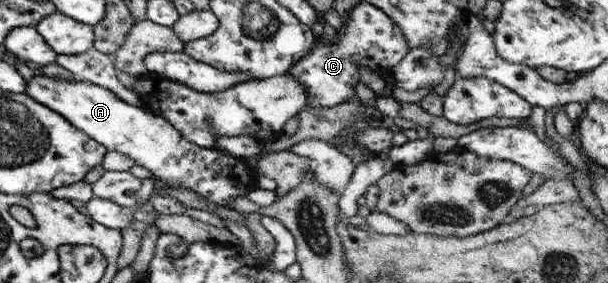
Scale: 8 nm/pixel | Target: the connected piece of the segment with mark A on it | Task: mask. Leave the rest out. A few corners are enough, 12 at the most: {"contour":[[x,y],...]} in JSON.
{"contour":[[99,85],[24,93],[108,151],[214,205],[258,188],[245,158],[188,143]]}

